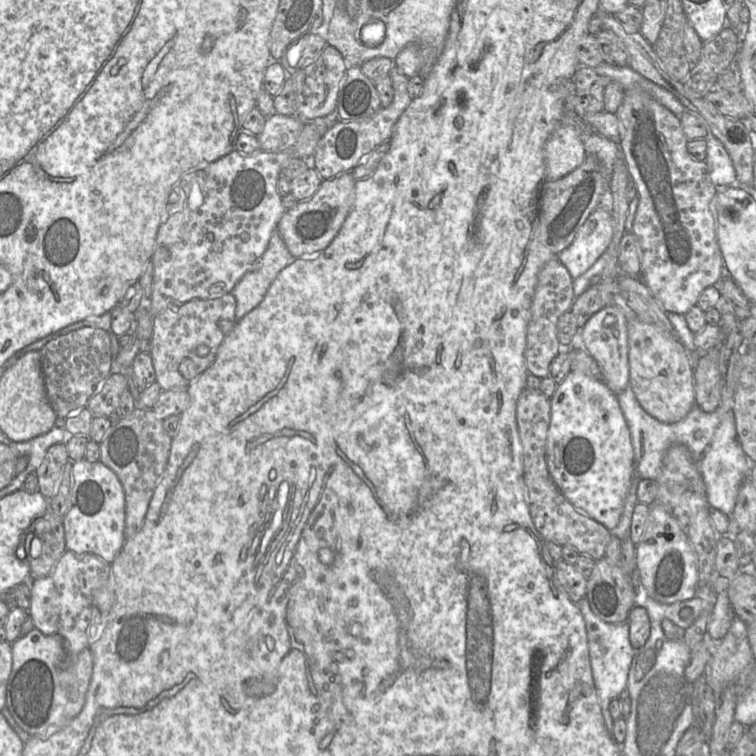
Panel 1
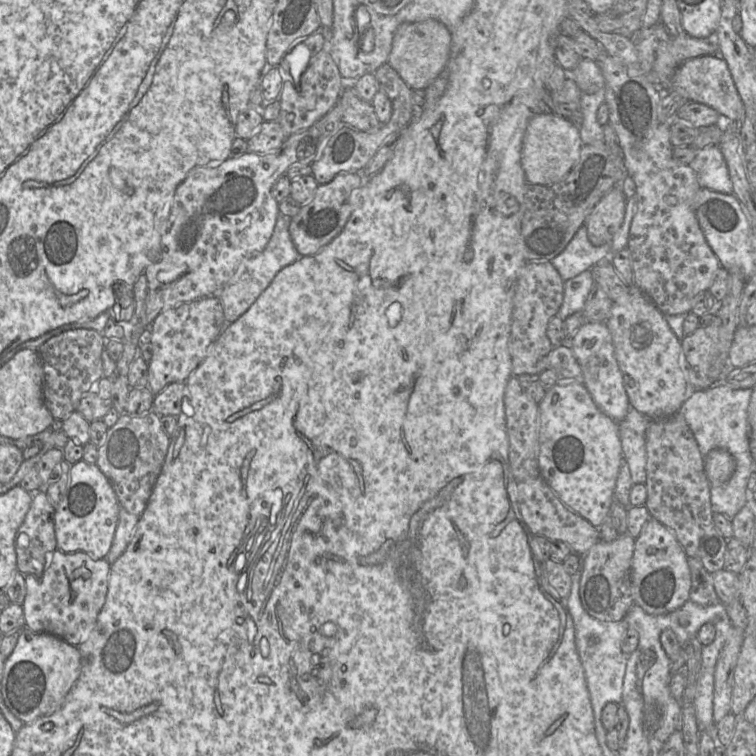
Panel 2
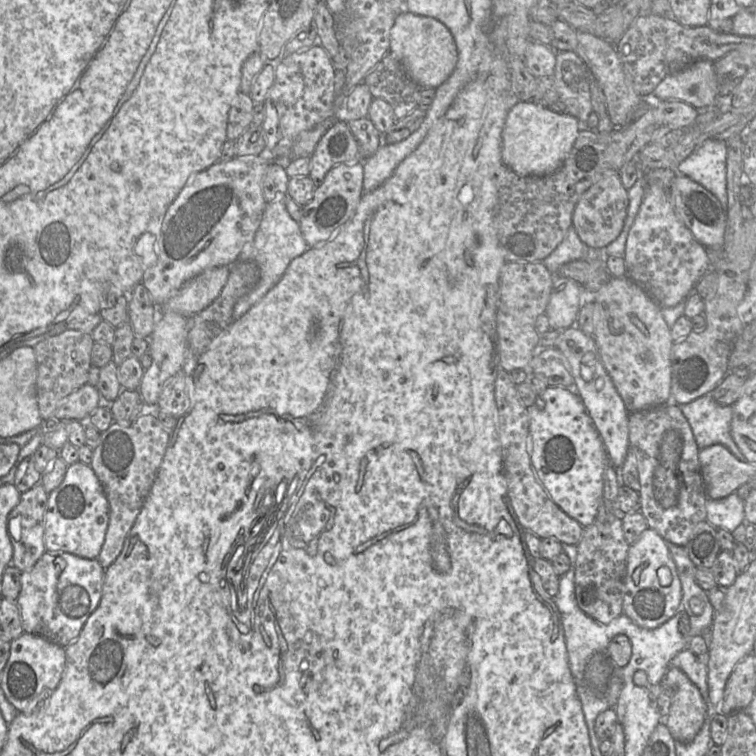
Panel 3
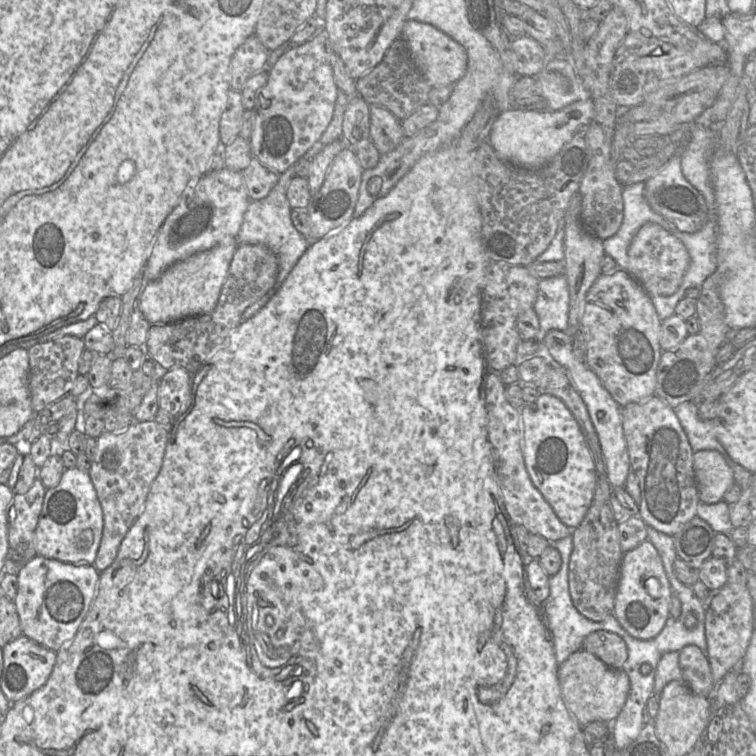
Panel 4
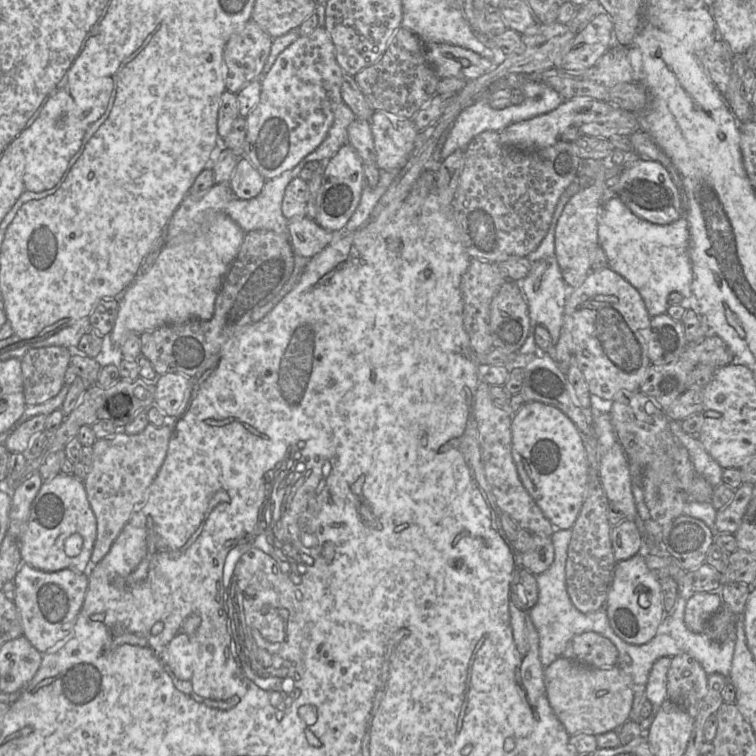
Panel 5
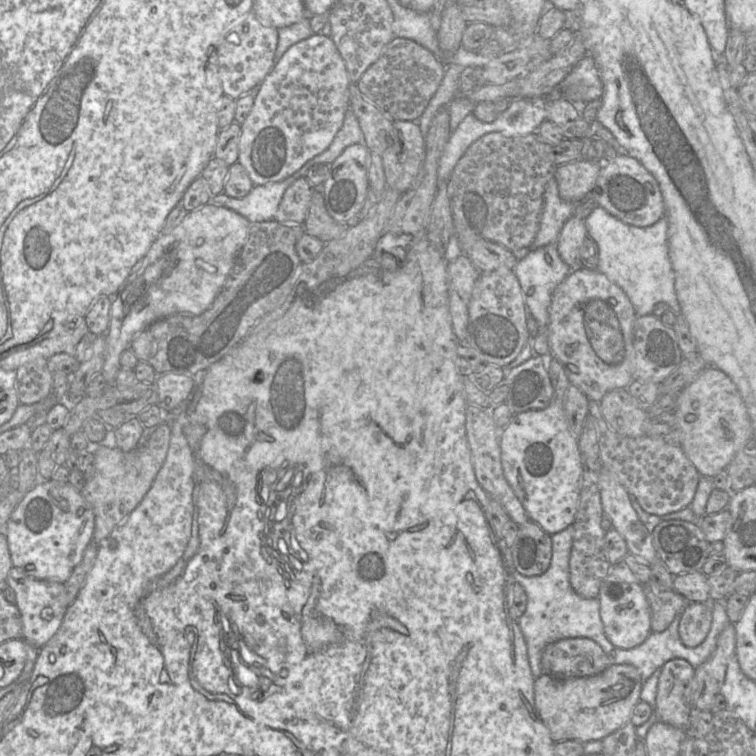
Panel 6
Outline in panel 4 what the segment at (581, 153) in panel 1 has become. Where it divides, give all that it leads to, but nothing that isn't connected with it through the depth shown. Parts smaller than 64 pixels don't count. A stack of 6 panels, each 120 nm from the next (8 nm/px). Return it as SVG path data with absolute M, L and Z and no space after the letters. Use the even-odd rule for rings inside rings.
M589 97L575 101L560 110L538 111L512 109L499 114L488 135L488 142L500 158L515 166L538 169L548 163L575 135L582 124L589 124L595 114Z

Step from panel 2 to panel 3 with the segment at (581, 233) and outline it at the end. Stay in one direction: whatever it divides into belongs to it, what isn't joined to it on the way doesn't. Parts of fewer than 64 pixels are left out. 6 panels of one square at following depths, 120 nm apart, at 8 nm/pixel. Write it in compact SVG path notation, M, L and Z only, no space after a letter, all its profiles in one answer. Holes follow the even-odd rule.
M571 226L562 242L542 262L553 274L557 274L559 268L568 262L585 259L590 248L582 242L576 230Z

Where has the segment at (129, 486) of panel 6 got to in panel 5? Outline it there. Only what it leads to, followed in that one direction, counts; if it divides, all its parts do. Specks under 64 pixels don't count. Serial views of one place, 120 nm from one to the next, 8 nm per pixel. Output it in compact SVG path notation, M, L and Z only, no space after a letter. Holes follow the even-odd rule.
M168 419L162 426L149 423L139 434L128 435L118 430L94 442L93 463L91 468L87 467L87 476L83 481L97 522L91 565L98 564L107 555L134 511L143 503L148 487L165 460L171 434L171 420Z

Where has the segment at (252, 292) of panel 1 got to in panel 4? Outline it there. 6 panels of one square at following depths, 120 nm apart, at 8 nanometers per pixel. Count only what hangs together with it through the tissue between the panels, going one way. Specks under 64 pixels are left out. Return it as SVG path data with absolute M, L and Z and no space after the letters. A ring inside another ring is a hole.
M295 165L279 175L276 185L260 200L250 201L236 237L240 244L260 244L272 251L278 259L277 287L281 285L309 247L306 239L295 228L291 220L291 207L287 199L287 188L295 176Z

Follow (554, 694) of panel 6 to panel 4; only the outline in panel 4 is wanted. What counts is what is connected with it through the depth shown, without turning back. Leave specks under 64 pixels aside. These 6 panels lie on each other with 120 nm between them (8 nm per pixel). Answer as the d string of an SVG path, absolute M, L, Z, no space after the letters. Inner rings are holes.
M584 649L576 651L557 666L557 681L566 709L581 726L593 721L614 721L630 690L630 680L626 672L609 667Z

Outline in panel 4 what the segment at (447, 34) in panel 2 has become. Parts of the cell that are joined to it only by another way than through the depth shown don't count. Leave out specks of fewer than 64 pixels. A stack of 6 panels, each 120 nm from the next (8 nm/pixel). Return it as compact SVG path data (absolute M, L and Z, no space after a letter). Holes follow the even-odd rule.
M407 19L400 33L415 66L431 87L455 84L467 71L468 56L465 48L431 24Z

